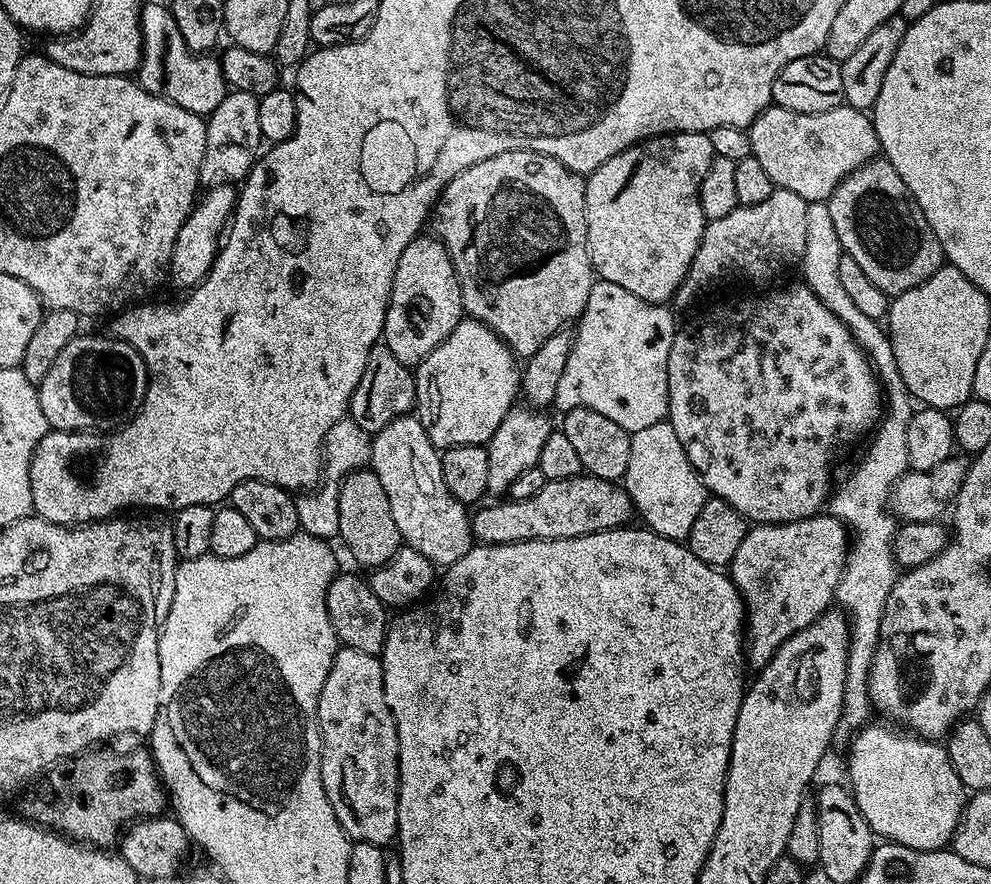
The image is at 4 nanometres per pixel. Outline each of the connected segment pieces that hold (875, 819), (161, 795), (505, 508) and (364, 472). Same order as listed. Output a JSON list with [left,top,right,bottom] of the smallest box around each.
[[847,723,966,852],[30,750,166,849],[471,474,633,544],[334,466,402,570]]

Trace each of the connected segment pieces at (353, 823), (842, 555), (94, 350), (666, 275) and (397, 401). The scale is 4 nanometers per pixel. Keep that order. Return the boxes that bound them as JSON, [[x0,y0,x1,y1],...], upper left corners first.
[[318,647,400,846],[730,514,849,668],[39,334,148,432],[587,132,713,305],[348,342,416,434]]

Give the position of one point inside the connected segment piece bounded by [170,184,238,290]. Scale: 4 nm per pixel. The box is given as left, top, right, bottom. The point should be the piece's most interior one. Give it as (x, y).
(195, 249)

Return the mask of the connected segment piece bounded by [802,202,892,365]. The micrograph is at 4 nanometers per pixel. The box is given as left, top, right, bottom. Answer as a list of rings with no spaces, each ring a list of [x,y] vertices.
[[[809,203],[806,210],[806,250],[802,257],[803,283],[807,284],[812,293],[823,302],[826,310],[833,312],[850,329],[852,337],[868,353],[869,357],[874,358],[877,365],[889,363],[892,344],[888,340],[887,331],[878,321],[874,318],[866,318],[866,314],[862,314],[858,306],[854,306],[853,300],[848,297],[846,289],[842,287],[842,278],[838,278],[838,266],[843,255],[845,255],[845,250],[838,242],[838,230],[834,230],[834,222],[830,219],[827,203]]]

